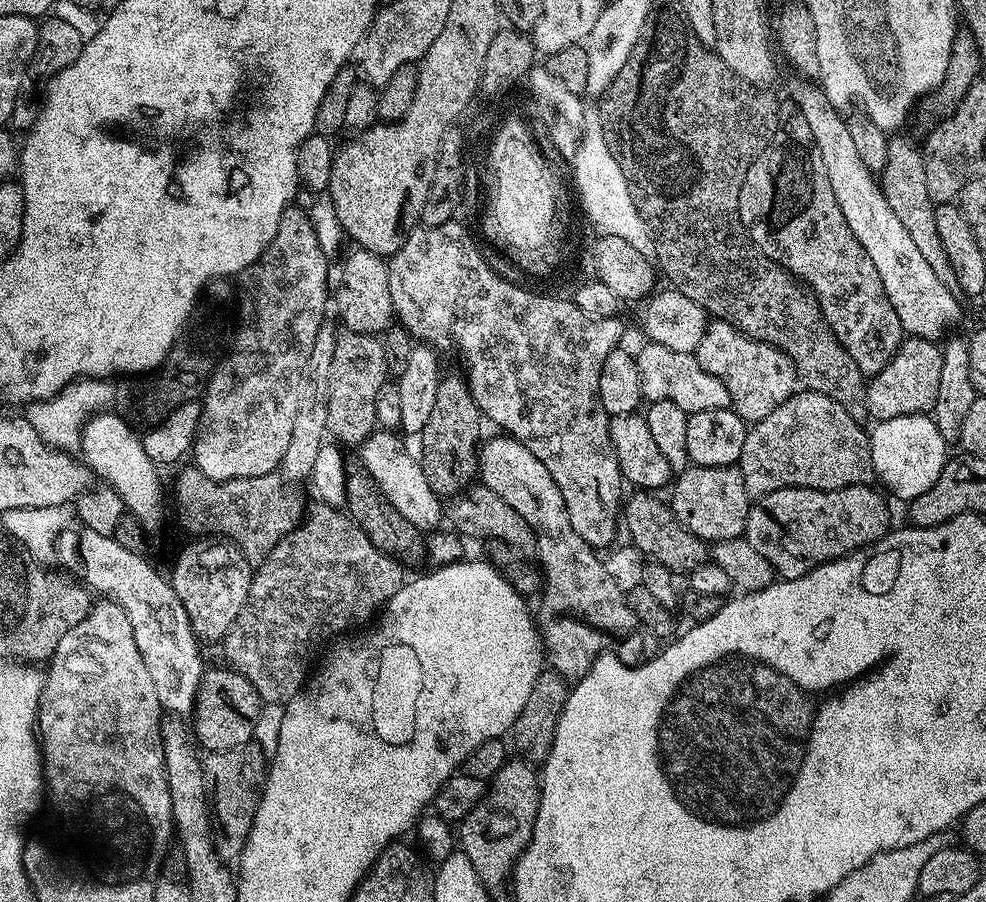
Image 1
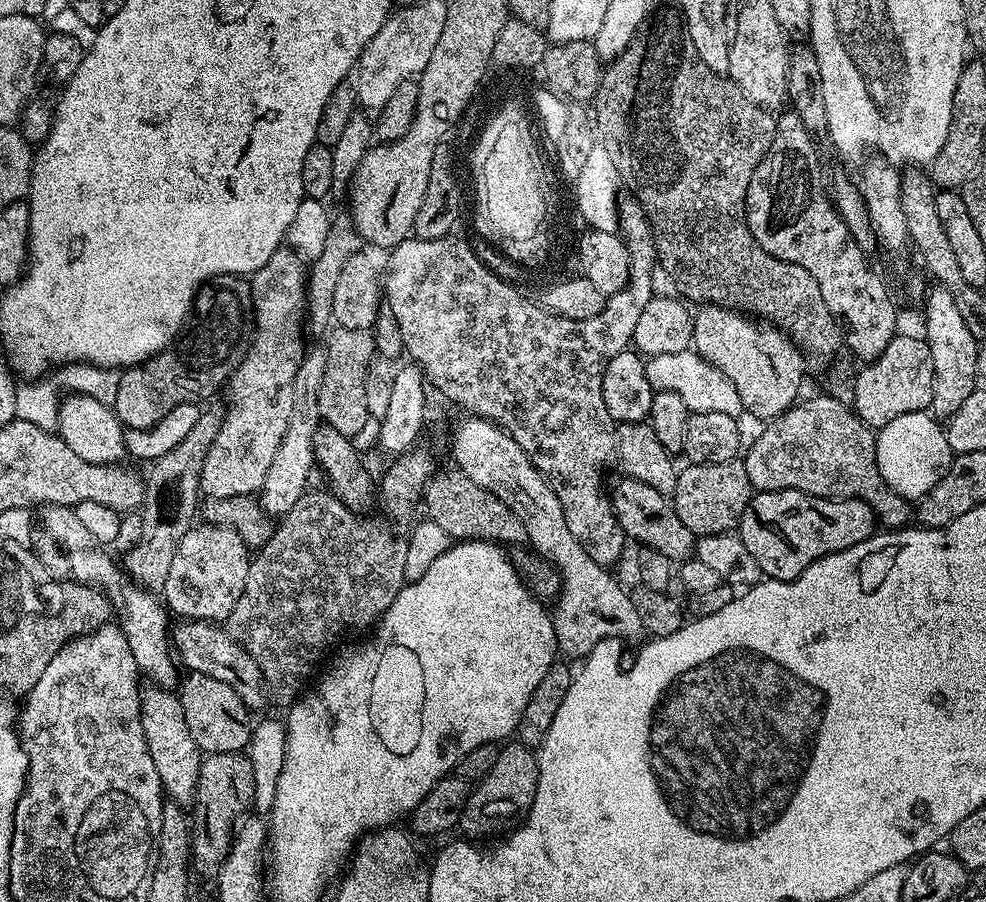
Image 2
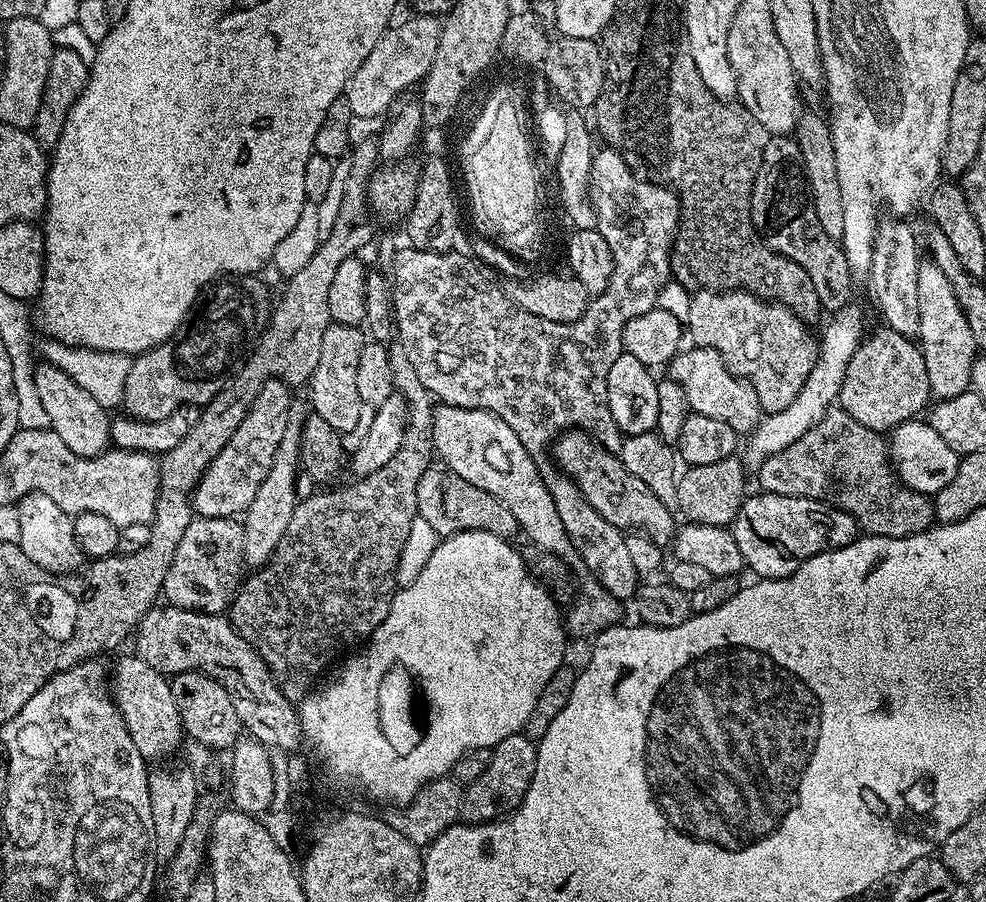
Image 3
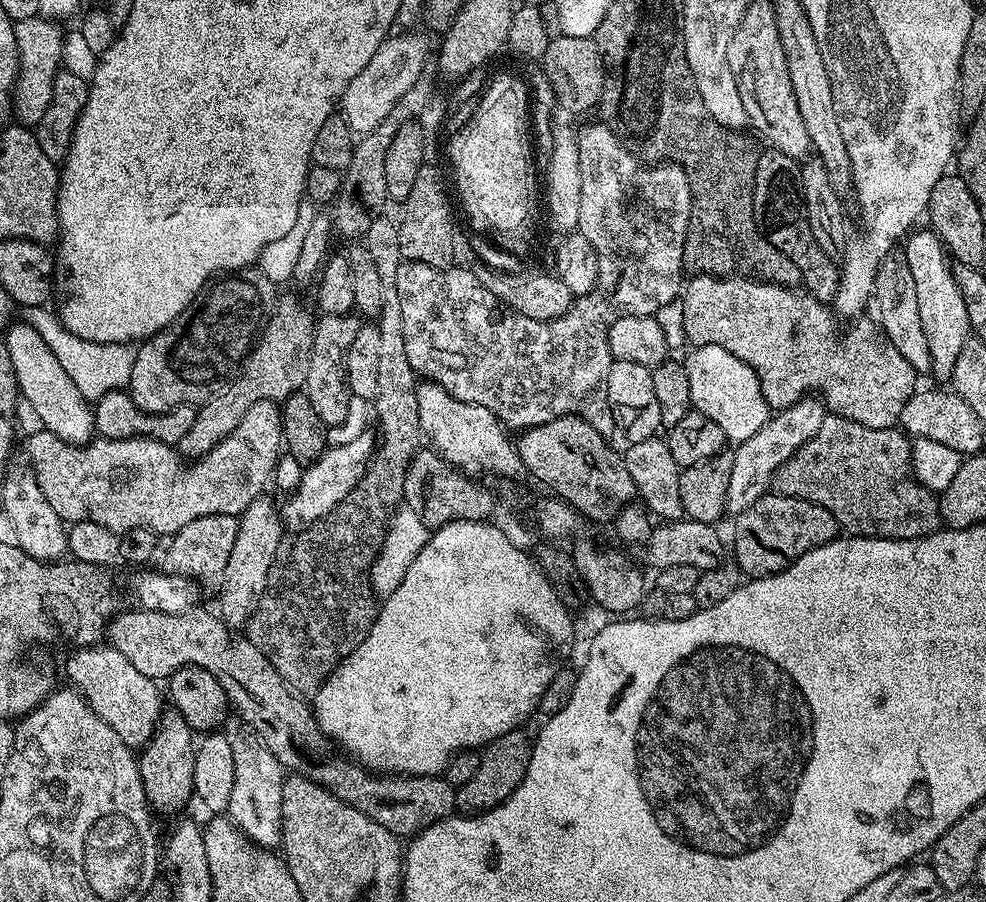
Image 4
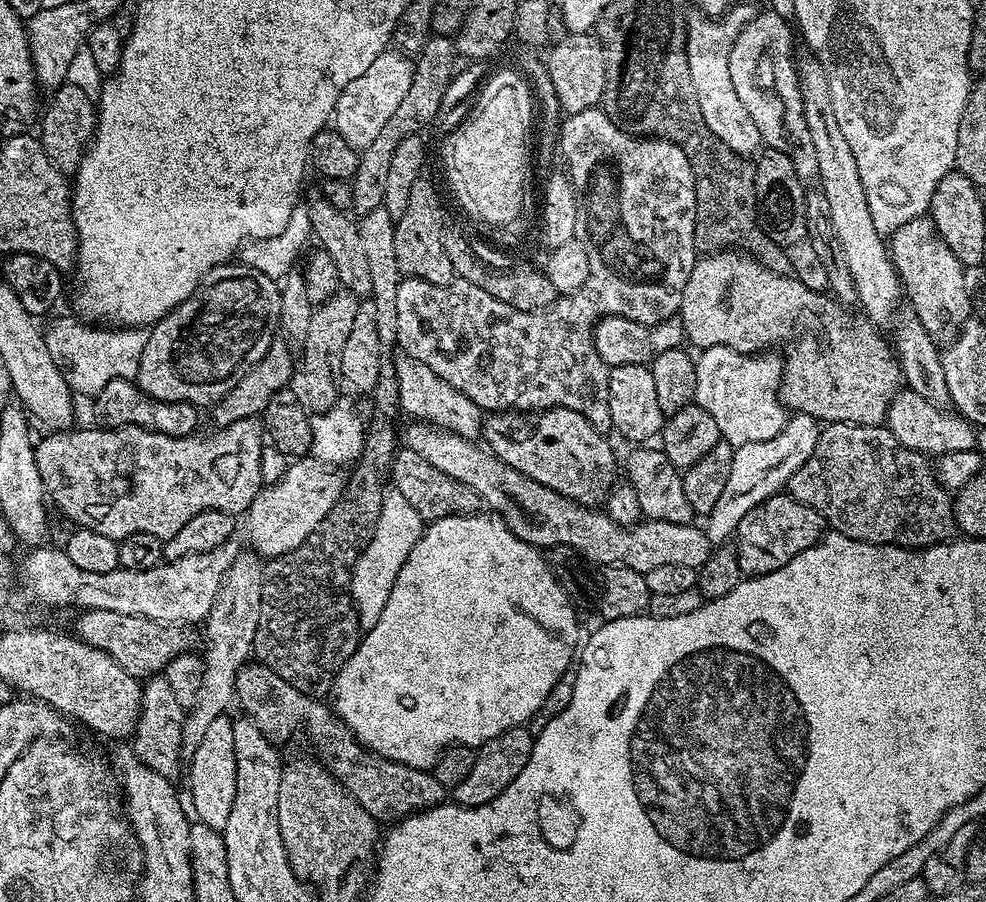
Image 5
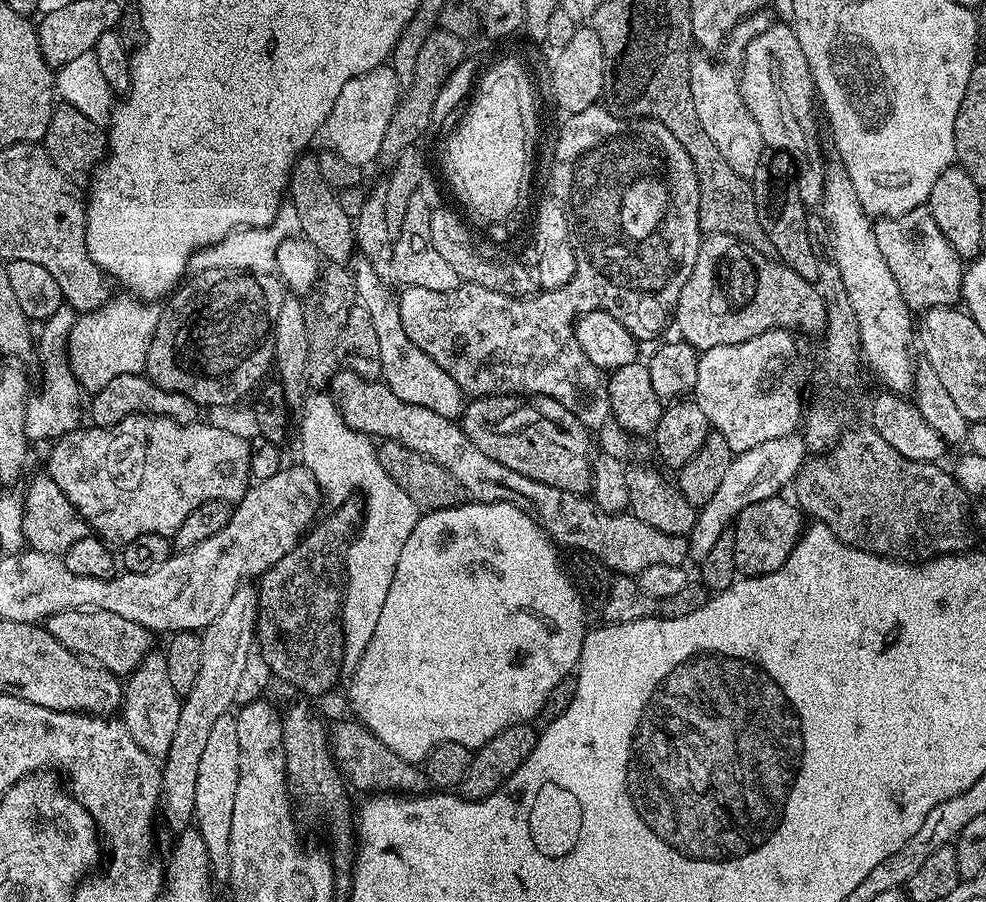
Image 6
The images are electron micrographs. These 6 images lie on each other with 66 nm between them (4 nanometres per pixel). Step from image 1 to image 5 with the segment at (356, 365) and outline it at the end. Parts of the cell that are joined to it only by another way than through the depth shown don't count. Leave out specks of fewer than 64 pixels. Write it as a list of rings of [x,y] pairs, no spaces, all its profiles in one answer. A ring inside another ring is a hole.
[[[340,290],[336,295],[331,296],[324,304],[317,304],[312,309],[312,317],[310,318],[310,330],[306,330],[306,342],[302,346],[304,352],[304,361],[299,361],[298,376],[304,379],[304,392],[302,388],[302,396],[305,401],[313,409],[327,410],[336,403],[338,393],[336,393],[336,380],[338,384],[338,373],[340,363],[342,362],[342,349],[346,346],[346,338],[350,338],[350,330],[354,330],[354,318],[361,315],[361,301],[350,291]]]

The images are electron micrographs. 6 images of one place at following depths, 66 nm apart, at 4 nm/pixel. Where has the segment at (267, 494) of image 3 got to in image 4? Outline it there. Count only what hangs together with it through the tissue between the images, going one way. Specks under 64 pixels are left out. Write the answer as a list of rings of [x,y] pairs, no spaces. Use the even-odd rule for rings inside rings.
[[[267,498],[250,502],[250,506],[239,517],[239,522],[238,534],[234,538],[234,550],[230,550],[230,562],[226,562],[224,579],[218,585],[218,615],[232,630],[243,629],[247,625],[248,617],[252,615],[260,593],[264,591],[264,586],[268,582],[268,573],[274,567],[276,551],[279,550],[280,539],[284,536],[278,508],[275,508]]]

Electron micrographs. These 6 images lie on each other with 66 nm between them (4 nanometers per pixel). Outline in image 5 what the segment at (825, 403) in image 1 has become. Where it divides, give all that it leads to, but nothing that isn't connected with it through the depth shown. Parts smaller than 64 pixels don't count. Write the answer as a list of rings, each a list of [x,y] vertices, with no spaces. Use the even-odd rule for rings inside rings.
[[[825,423],[820,429],[814,454],[794,470],[786,492],[798,502],[818,510],[831,531],[841,532],[846,538],[858,542],[898,548],[929,548],[932,544],[953,539],[958,532],[952,509],[953,493],[938,482],[933,465],[924,453],[902,446],[887,426],[879,424]]]

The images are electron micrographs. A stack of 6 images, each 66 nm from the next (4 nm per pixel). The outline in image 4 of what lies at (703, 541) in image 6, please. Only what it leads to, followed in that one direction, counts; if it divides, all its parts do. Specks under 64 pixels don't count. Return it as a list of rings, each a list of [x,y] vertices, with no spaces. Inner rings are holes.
[[[805,398],[794,406],[777,411],[754,434],[754,438],[746,438],[735,445],[732,457],[734,470],[730,474],[730,487],[726,490],[726,509],[729,513],[739,514],[744,512],[758,498],[762,498],[770,488],[772,476],[789,460],[799,448],[814,434],[818,434],[818,426],[822,426],[826,409],[819,399]]]

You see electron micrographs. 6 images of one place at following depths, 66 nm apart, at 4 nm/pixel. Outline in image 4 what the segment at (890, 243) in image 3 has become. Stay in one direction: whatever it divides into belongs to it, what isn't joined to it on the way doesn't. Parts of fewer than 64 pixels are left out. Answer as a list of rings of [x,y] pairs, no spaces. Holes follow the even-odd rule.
[[[890,254],[881,261],[876,272],[874,298],[878,302],[878,323],[887,334],[888,340],[918,374],[929,373],[932,368],[929,343],[918,311],[918,296],[915,293],[914,278],[911,277],[908,264],[903,257]]]

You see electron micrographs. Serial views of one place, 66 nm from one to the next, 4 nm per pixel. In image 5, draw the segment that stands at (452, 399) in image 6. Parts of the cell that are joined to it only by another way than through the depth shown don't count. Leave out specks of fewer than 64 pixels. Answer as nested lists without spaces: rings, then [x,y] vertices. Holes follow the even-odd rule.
[[[407,354],[401,355],[401,357],[401,360],[395,361],[395,366],[402,412],[415,421],[436,424],[459,436],[479,437],[482,432],[481,408],[474,402],[470,402],[470,398],[466,398],[466,394],[454,390],[454,386],[450,386],[450,382],[438,378],[438,374],[434,374],[434,370],[430,370],[430,366],[418,362],[413,356]]]

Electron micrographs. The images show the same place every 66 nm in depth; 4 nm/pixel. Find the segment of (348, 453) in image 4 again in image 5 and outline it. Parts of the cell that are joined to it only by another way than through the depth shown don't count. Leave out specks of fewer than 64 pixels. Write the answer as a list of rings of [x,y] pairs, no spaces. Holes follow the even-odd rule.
[[[296,458],[289,463],[280,480],[264,484],[254,502],[242,516],[242,532],[261,557],[275,558],[302,546],[340,501],[346,483],[343,471],[333,470],[323,460]]]

